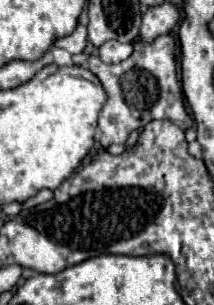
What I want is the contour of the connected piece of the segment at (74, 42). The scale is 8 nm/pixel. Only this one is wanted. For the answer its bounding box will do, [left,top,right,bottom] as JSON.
[54,24,88,54]

